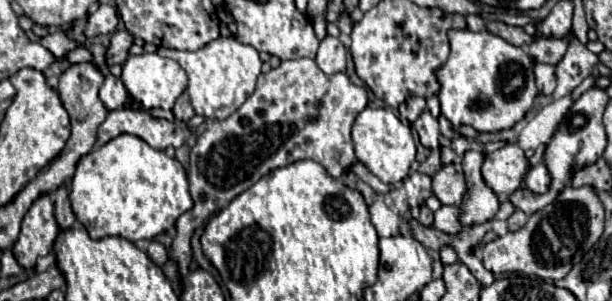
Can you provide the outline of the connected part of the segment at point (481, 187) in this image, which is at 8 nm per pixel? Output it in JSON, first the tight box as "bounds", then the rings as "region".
{"bounds":[460,149,500,227],"region":[[[472,149],[464,155],[464,177],[466,177],[466,197],[460,203],[460,225],[472,227],[494,219],[500,203],[494,191],[482,181],[480,167],[484,161],[484,151]]]}

